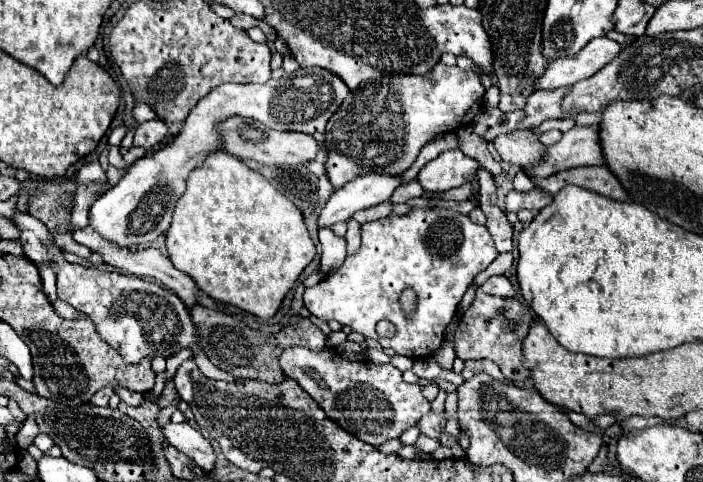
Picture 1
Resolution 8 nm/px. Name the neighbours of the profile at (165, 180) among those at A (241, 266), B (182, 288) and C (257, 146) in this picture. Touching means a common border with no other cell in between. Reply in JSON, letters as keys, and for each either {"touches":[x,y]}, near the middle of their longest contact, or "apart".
{"A":{"touches":[185,187]},"B":{"touches":[107,239]},"C":{"touches":[264,125]}}

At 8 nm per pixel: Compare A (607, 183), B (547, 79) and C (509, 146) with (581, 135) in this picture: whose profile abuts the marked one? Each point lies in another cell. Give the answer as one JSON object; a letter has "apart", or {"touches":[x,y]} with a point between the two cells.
{"A":{"touches":[567,169]},"B":"apart","C":{"touches":[539,161]}}

